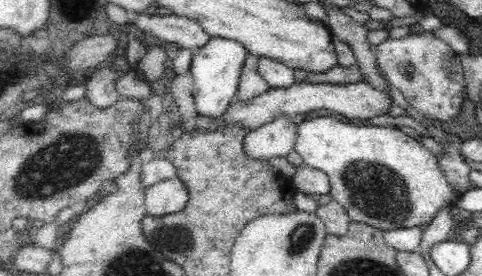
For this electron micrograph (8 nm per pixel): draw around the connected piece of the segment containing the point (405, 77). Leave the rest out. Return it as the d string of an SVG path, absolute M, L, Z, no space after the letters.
M429 32L410 34L403 39L388 39L373 46L372 51L388 81L428 120L443 123L460 113L466 95L463 66L460 55L443 39Z

